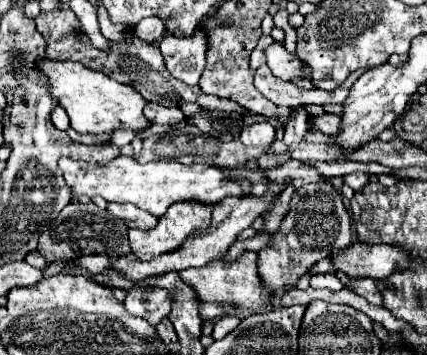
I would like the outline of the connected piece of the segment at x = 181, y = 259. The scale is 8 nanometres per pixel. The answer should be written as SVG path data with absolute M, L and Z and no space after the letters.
M269 181L269 191L265 195L243 195L243 197L227 197L221 201L221 205L215 207L215 215L213 215L213 221L211 221L211 227L207 231L195 231L195 235L191 235L191 239L187 239L187 243L183 243L183 247L179 251L173 251L173 253L167 253L167 255L161 255L161 257L155 257L153 261L141 261L137 259L133 253L131 255L125 255L117 261L113 259L103 259L103 255L89 255L89 257L83 257L79 259L79 263L83 267L87 267L91 273L101 273L105 267L113 267L117 271L123 271L127 277L139 281L139 279L145 279L149 275L161 275L161 273L167 273L167 271L183 271L183 269L189 269L189 267L203 267L211 261L217 261L217 259L223 259L229 251L229 247L237 241L237 235L251 227L251 223L265 215L271 205L275 203L275 199L281 195L281 191L285 189L283 183L277 183L277 181Z

